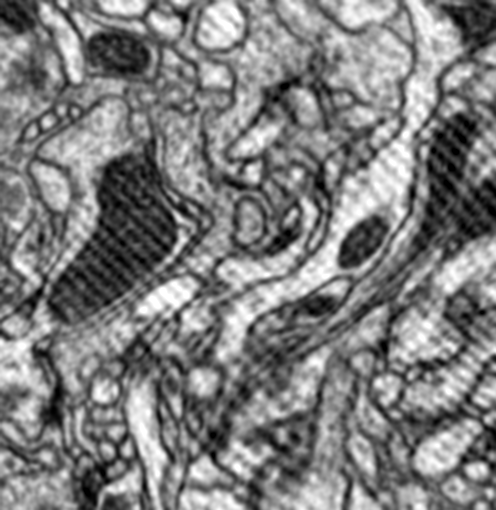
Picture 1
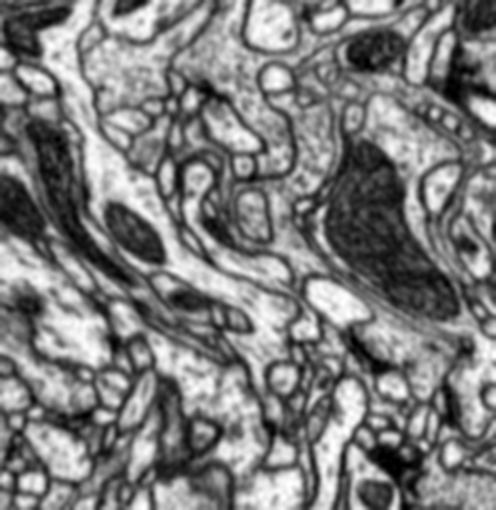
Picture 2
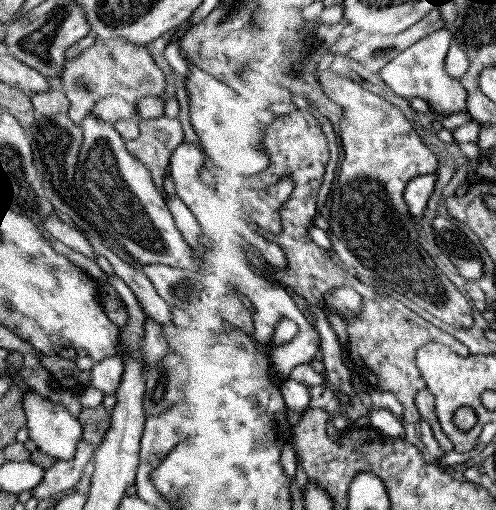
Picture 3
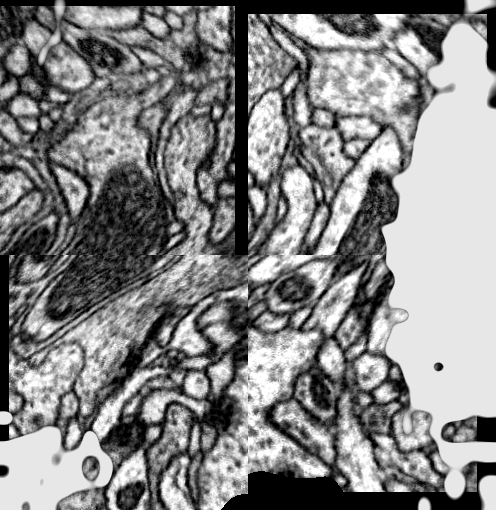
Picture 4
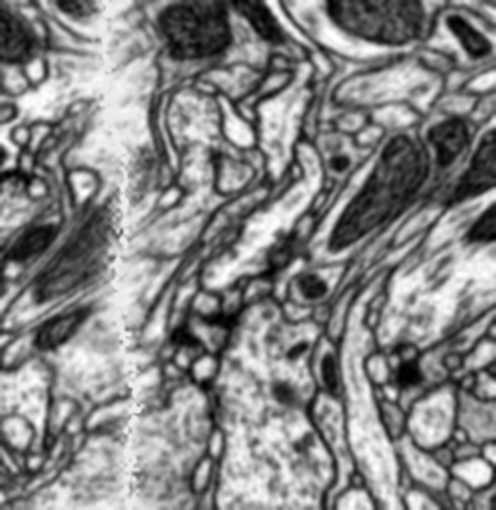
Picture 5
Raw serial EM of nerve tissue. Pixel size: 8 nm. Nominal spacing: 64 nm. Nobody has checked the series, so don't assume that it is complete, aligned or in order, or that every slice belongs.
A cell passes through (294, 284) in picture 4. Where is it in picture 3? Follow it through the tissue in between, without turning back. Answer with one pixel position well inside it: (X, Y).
(183, 290)

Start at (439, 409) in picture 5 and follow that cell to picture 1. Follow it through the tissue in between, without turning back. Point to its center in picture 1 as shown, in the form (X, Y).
(440, 453)

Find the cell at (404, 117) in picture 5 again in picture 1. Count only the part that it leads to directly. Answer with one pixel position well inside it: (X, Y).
(358, 116)

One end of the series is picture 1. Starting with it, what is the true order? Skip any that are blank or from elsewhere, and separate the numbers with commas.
1, 2, 4, 3, 5

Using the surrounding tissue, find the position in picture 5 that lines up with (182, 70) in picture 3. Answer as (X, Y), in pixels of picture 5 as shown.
(312, 85)

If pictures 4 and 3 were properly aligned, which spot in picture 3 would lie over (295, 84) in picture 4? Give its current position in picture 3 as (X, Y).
(176, 72)

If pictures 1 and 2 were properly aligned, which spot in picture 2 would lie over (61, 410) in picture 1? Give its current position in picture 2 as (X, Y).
(442, 407)

